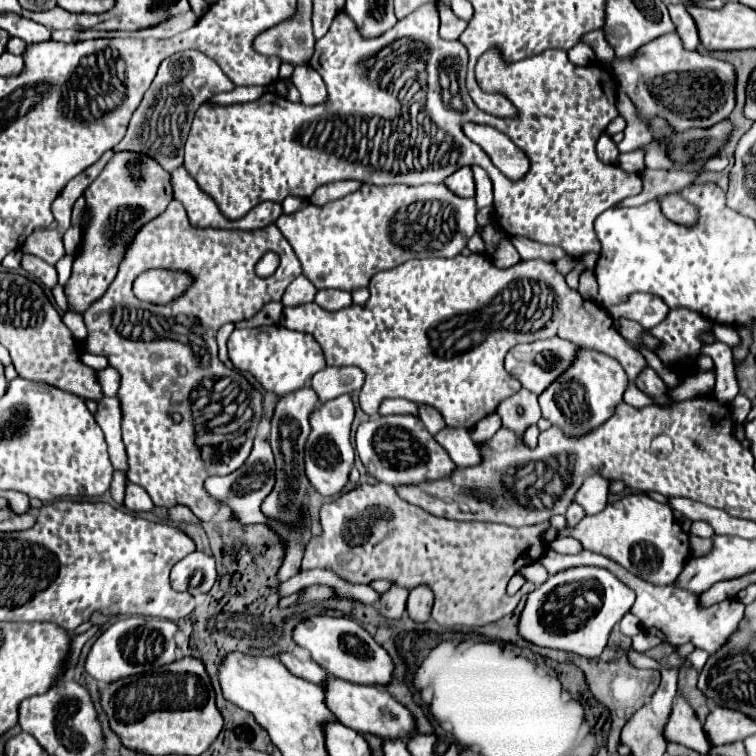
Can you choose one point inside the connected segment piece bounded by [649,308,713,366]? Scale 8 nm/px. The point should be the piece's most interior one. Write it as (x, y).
(679, 332)

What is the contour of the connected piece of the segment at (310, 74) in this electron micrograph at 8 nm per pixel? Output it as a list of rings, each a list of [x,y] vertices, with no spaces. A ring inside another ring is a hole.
[[[301,64],[295,66],[293,70],[293,84],[300,93],[300,99],[307,106],[317,106],[317,104],[325,104],[327,102],[327,88],[325,82],[321,80],[319,72],[315,68],[311,68],[309,64]]]

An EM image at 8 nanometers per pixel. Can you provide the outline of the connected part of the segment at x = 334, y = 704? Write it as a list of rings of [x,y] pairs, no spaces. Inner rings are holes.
[[[331,678],[327,684],[327,690],[325,690],[325,696],[327,696],[327,706],[329,706],[329,710],[333,710],[335,718],[351,730],[357,730],[361,734],[371,732],[383,740],[397,740],[401,734],[405,734],[405,738],[409,740],[415,734],[413,714],[401,702],[397,702],[389,692],[385,692],[377,686],[349,684],[345,680]]]

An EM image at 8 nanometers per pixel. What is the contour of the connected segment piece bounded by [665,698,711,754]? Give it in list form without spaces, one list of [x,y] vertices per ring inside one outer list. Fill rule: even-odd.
[[[677,698],[675,706],[671,710],[669,724],[665,726],[665,740],[679,742],[701,754],[707,754],[711,748],[701,722],[697,720],[693,708],[687,704],[685,698]]]

